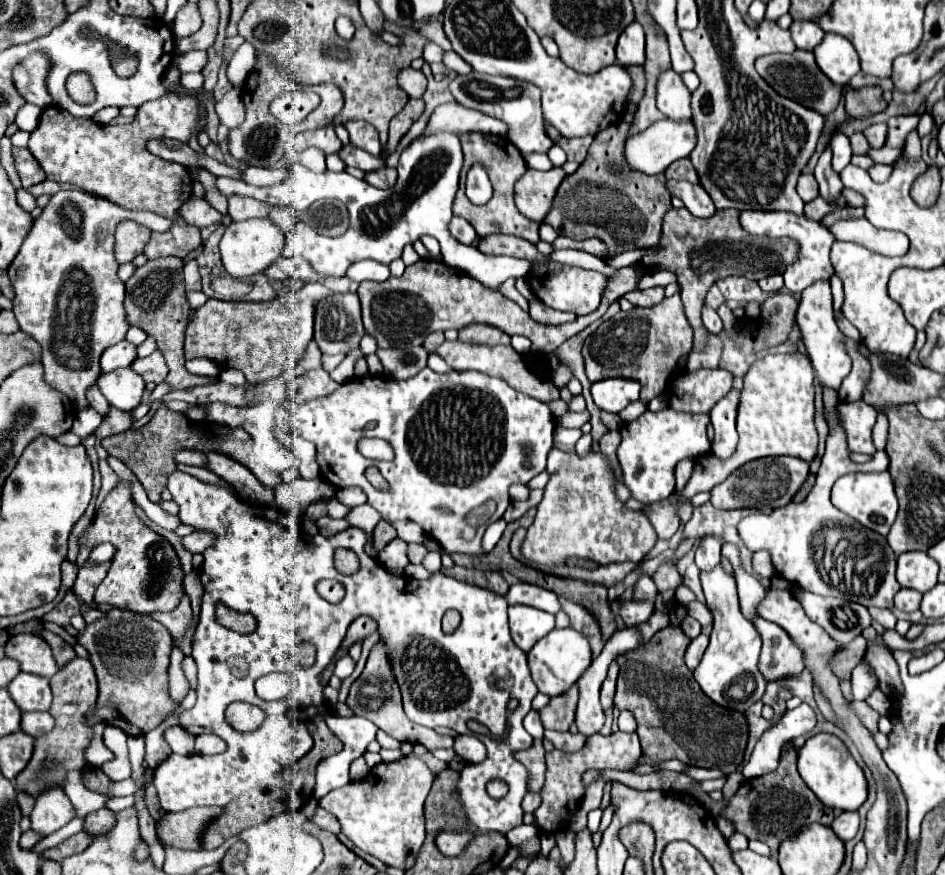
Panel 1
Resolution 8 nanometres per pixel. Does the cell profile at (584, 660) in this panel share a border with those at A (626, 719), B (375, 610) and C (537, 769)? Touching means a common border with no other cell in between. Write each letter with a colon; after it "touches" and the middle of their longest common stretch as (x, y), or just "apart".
A: apart
B: touches (530, 674)
C: apart

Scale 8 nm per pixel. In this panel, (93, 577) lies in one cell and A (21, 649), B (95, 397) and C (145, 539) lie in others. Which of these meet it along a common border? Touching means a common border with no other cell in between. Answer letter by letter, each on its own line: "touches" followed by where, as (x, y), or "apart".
A: apart
B: apart
C: touches (101, 581)

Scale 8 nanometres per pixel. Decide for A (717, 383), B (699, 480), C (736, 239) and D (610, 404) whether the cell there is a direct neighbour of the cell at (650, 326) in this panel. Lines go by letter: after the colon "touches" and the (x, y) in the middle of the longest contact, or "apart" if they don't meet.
A: touches (666, 384)
B: apart
C: touches (687, 319)
D: touches (623, 377)

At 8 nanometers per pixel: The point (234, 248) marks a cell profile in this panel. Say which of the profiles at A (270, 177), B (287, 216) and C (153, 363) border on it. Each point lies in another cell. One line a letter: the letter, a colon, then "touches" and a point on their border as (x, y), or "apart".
A: apart
B: touches (273, 223)
C: apart

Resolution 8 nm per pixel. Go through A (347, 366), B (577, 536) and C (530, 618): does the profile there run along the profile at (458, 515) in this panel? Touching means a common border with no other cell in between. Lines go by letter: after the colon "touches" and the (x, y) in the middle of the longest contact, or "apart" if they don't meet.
A: touches (347, 380)
B: touches (546, 457)
C: apart

